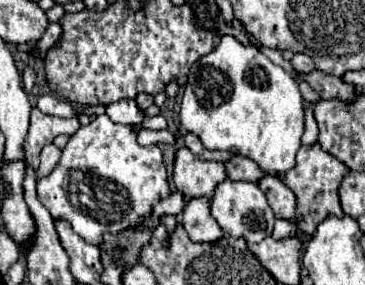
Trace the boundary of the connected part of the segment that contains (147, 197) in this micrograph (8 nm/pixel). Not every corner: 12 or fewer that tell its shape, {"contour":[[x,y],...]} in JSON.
{"contour":[[101,114],[37,182],[51,216],[99,246],[159,224],[161,150]]}

